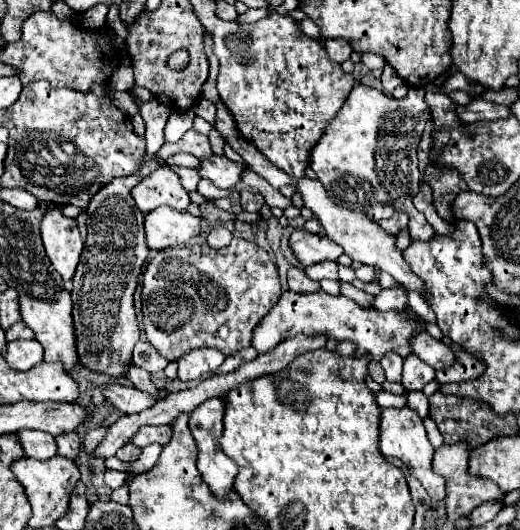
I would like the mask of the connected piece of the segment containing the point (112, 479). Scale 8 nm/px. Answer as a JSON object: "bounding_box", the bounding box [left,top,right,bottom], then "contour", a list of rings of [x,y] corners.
{"bounding_box":[105,469,127,489],"contour":[[[115,469],[105,471],[105,485],[109,485],[111,489],[117,489],[117,487],[125,485],[125,481],[127,481],[127,473],[115,471]]]}

